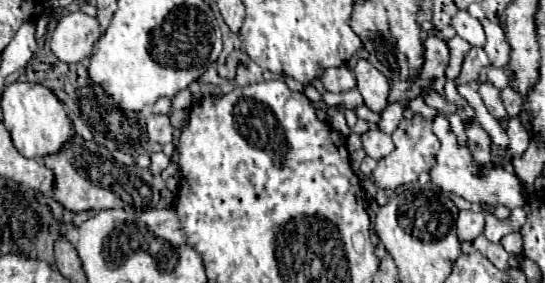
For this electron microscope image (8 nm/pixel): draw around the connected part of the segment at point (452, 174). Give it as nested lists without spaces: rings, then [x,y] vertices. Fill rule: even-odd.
[[[445,115],[435,117],[433,133],[441,141],[441,149],[437,153],[437,165],[431,169],[431,181],[435,185],[439,185],[443,191],[451,191],[451,193],[461,195],[461,197],[465,197],[467,201],[471,201],[475,205],[477,203],[487,203],[487,205],[503,203],[509,209],[525,205],[525,197],[521,193],[521,183],[515,177],[515,173],[509,173],[505,169],[491,169],[485,177],[477,177],[477,173],[475,173],[477,163],[471,159],[471,153],[469,153],[467,145],[465,147],[457,145],[457,139],[455,139],[455,135],[451,131],[451,125],[449,125]]]

